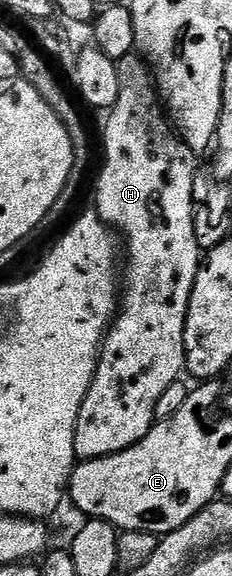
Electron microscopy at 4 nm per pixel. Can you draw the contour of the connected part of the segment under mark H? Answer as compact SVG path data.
M132 52L120 58L117 71L119 100L106 117L109 119L105 122L105 163L97 178L95 210L123 239L123 289L119 294L119 313L101 344L97 371L83 400L75 428L75 452L81 460L123 452L131 444L143 440L157 421L155 404L159 404L159 396L163 396L163 391L171 388L185 370L185 321L191 292L195 290L195 280L203 261L203 251L196 243L193 223L193 165L198 155L181 139L167 117L153 71L140 53Z

